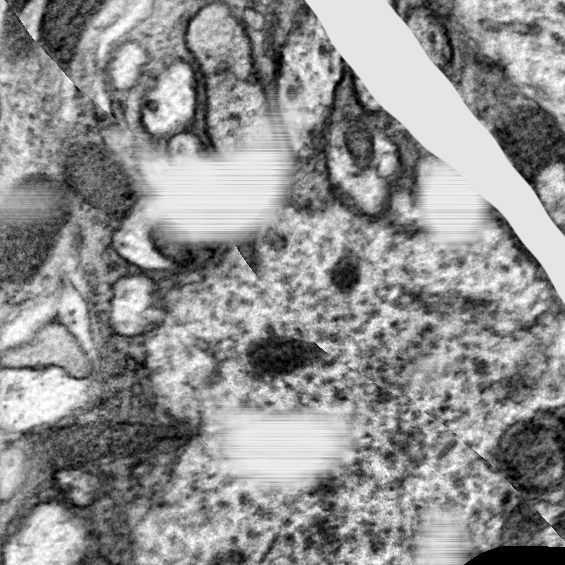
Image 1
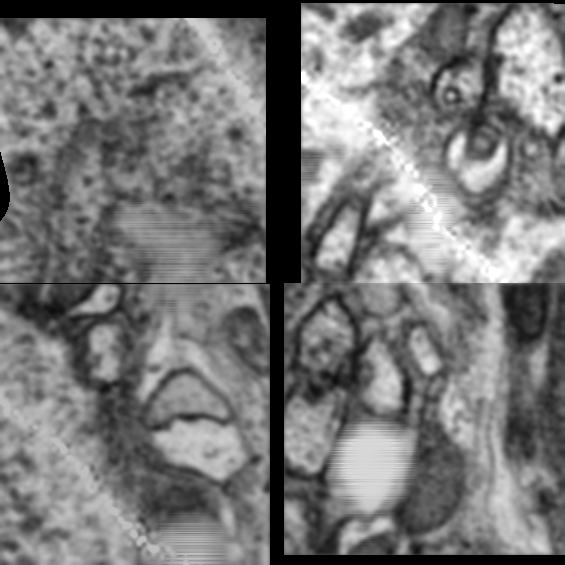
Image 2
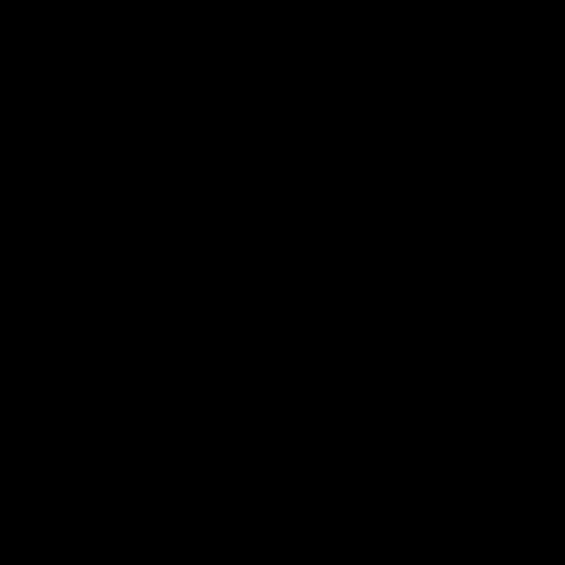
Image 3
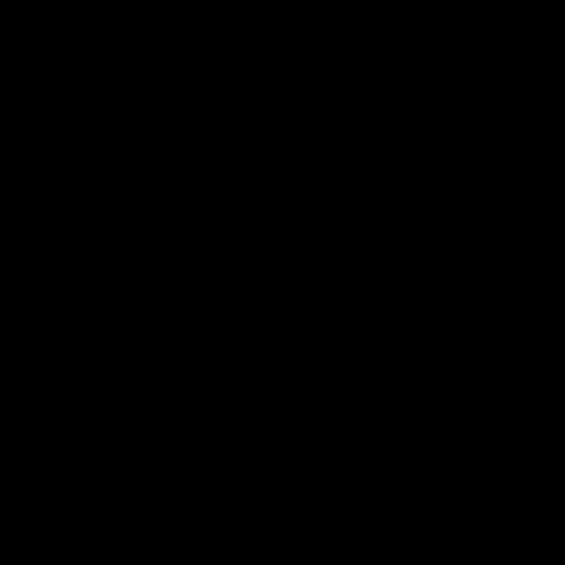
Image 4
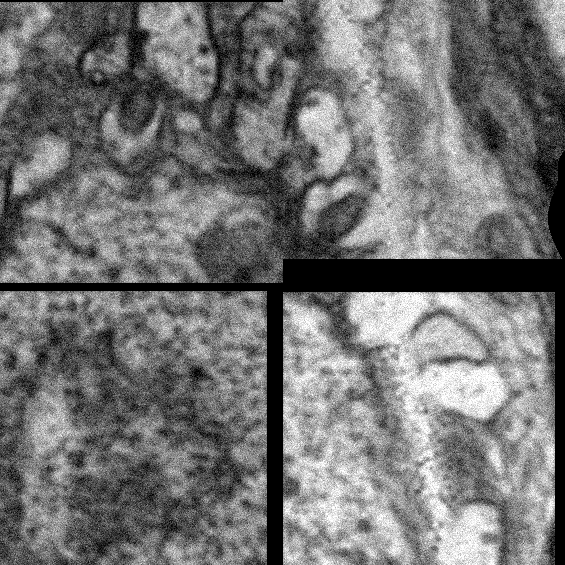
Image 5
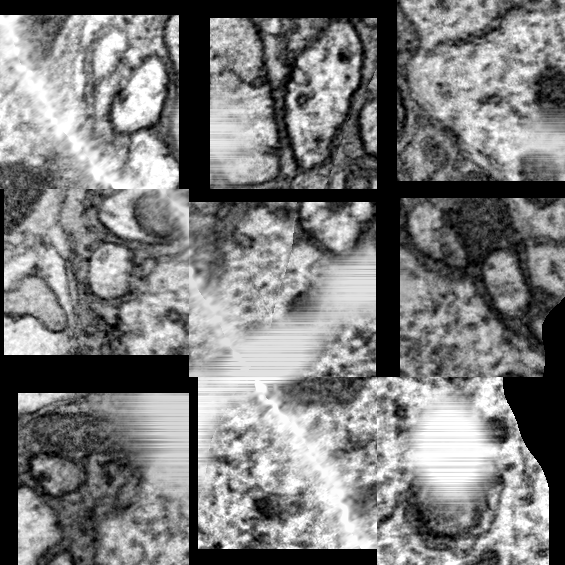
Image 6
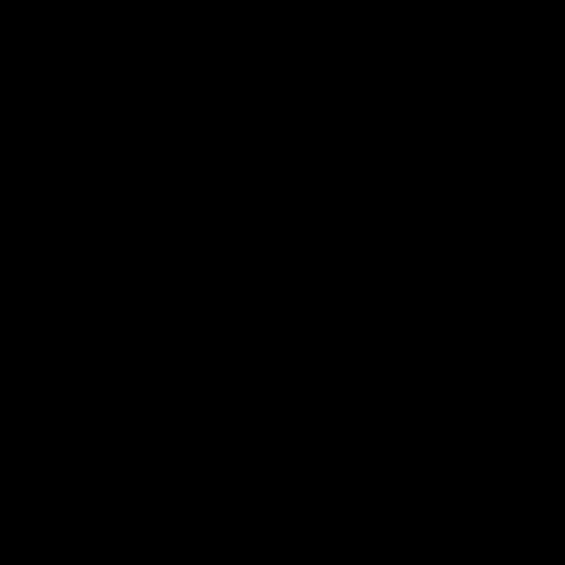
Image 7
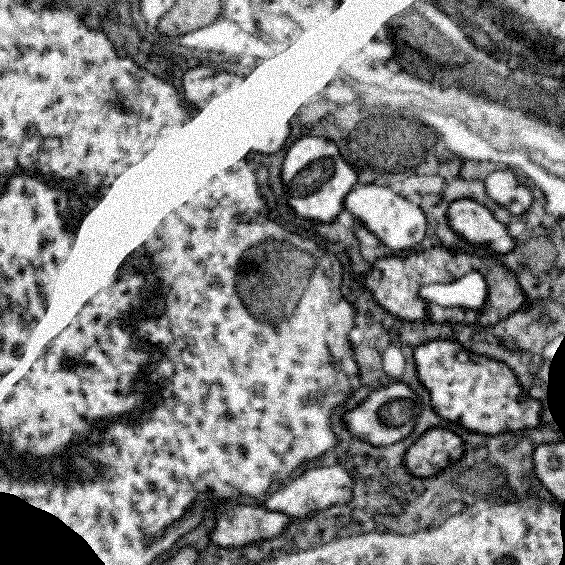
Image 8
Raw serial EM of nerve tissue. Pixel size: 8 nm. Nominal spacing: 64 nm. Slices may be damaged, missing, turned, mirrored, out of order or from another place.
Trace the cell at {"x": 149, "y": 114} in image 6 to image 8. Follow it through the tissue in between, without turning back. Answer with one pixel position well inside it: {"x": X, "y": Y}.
{"x": 472, "y": 220}

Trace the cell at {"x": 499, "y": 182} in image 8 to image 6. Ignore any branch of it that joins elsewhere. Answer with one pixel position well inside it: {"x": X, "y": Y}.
{"x": 109, "y": 53}

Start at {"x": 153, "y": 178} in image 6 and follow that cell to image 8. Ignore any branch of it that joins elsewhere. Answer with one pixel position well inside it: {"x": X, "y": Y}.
{"x": 398, "y": 223}

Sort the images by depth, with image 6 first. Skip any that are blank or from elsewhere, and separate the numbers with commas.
6, 1, 2, 5, 8

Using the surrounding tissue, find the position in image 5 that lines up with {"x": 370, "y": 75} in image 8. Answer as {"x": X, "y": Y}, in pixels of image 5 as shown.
{"x": 450, "y": 160}

